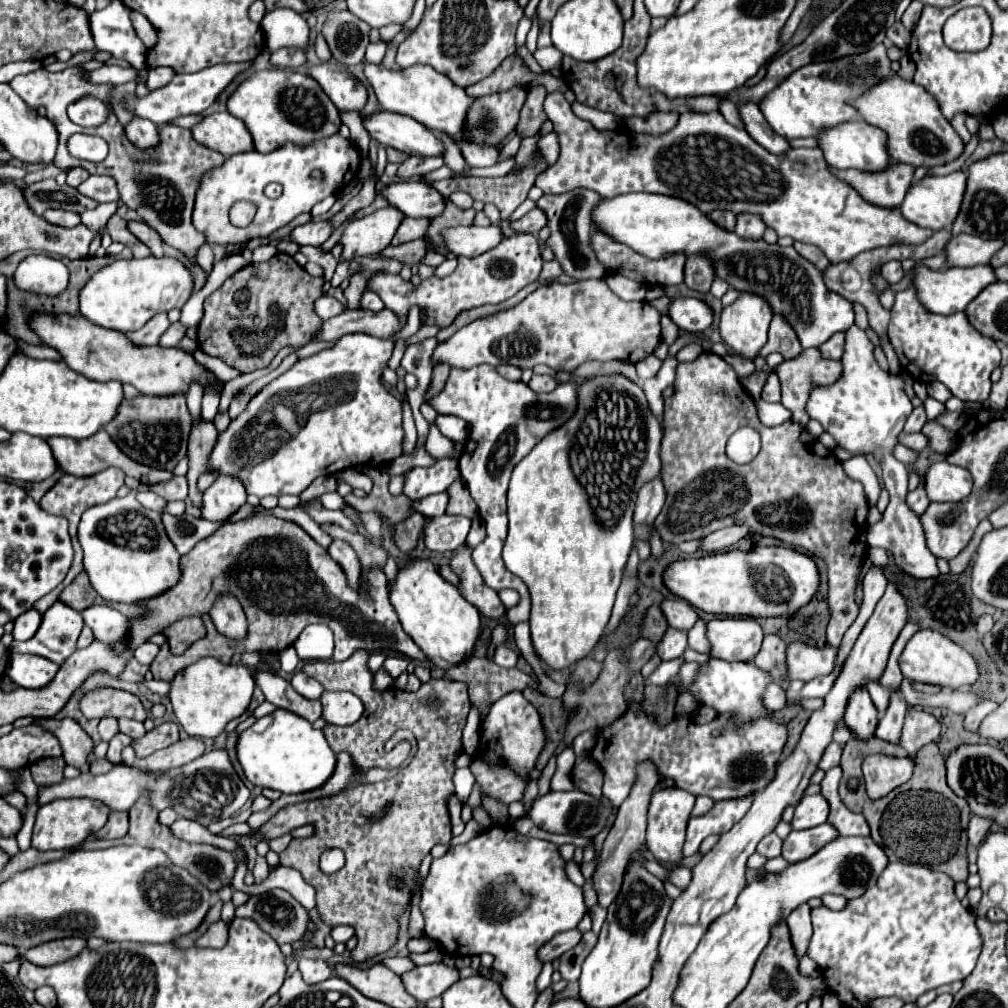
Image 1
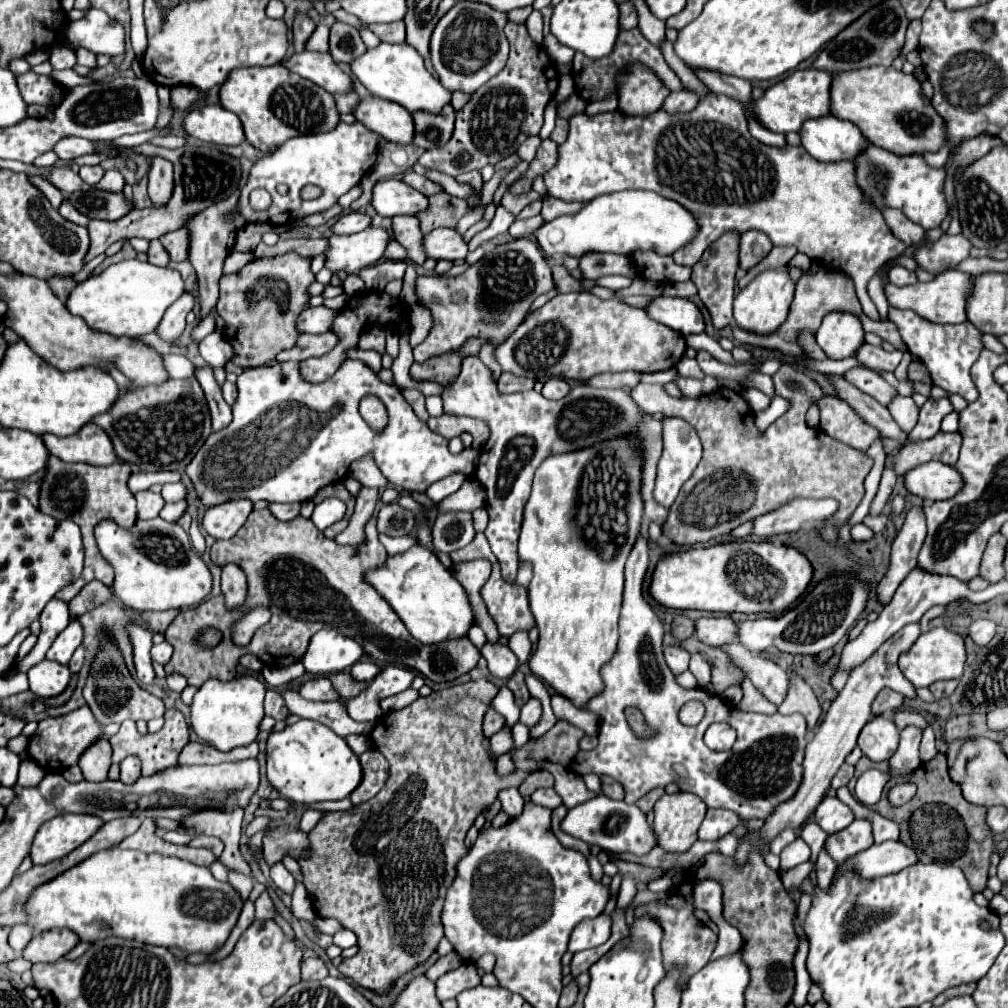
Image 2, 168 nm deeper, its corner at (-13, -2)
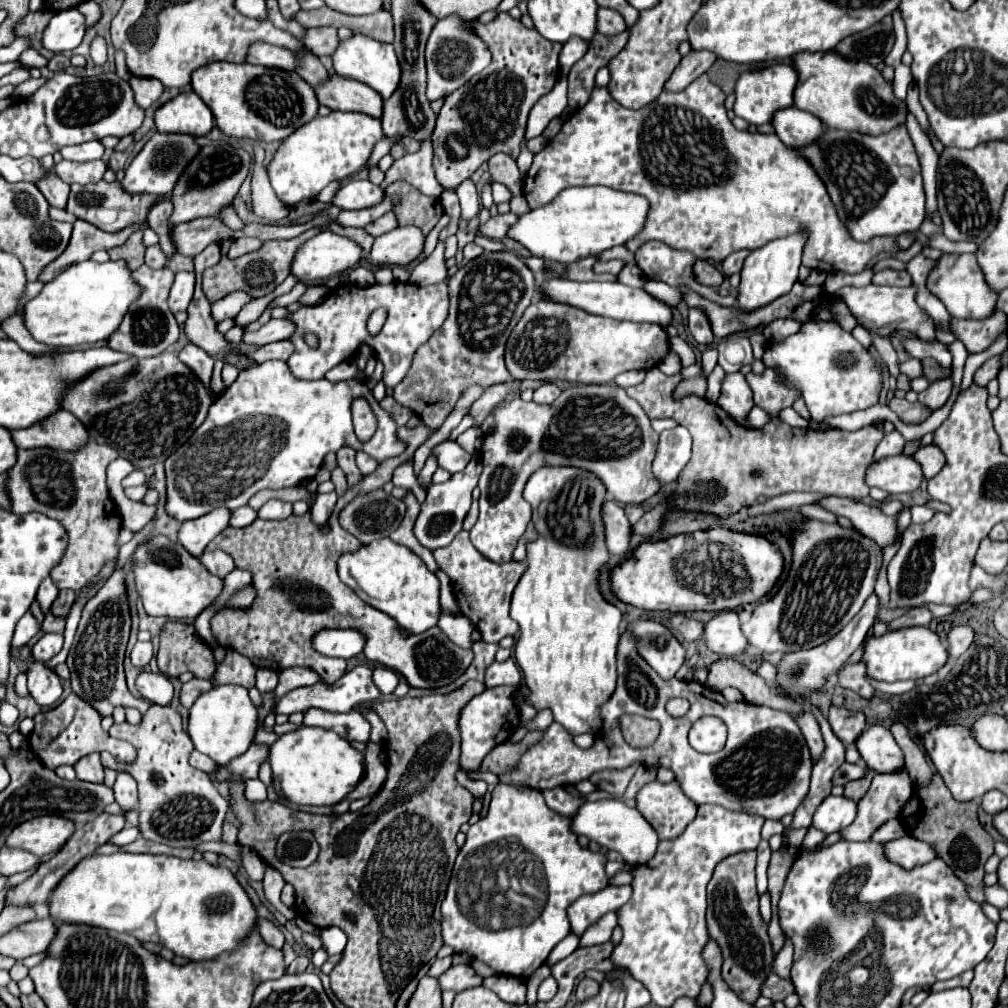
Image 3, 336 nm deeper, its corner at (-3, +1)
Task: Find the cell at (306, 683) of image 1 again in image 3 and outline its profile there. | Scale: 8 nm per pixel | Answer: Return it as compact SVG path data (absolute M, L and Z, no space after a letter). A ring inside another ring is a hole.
M356 666L354 670L346 672L340 680L334 684L312 684L304 688L296 688L282 698L274 698L274 712L276 714L294 714L294 712L306 712L310 708L320 708L326 712L348 712L352 708L358 708L366 702L374 702L380 698L380 690L372 682L372 670L368 666Z

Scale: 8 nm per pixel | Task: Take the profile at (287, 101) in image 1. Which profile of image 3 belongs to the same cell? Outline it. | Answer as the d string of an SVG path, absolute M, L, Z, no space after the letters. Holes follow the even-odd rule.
M214 62L200 66L192 72L192 90L212 110L214 124L226 134L236 138L252 138L276 142L288 138L302 124L310 122L318 112L314 88L294 72L280 68L266 68L254 64Z

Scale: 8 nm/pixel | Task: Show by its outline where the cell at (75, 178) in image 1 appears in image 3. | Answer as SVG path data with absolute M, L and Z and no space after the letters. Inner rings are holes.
M62 160L60 164L54 166L54 172L66 184L90 184L90 182L102 180L106 168L108 166L102 160L92 160L92 162L82 162L82 164Z

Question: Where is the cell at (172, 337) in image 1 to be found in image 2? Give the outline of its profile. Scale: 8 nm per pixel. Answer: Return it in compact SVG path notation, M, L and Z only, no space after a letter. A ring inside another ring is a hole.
M206 315L204 319L200 319L200 323L192 329L192 339L194 341L202 341L206 335L210 335L212 331L216 329L216 321L214 321L214 317L212 315Z

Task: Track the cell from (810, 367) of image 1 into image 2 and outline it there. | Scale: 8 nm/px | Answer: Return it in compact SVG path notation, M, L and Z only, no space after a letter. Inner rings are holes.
M854 367L846 371L842 377L850 381L854 387L858 387L862 393L868 393L870 397L878 399L884 405L888 405L888 399L892 399L892 395L896 395L896 389L892 389L878 373L866 367Z

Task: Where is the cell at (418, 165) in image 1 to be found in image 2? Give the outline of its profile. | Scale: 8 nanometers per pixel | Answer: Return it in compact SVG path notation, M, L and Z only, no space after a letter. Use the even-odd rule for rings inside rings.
M508 23L504 31L510 41L510 59L504 71L480 87L456 113L456 129L452 139L444 147L426 151L418 159L422 167L436 167L436 171L456 177L472 169L482 169L488 163L496 165L504 157L516 153L530 135L540 133L544 107L558 89L558 69L546 49L530 39L524 25Z

